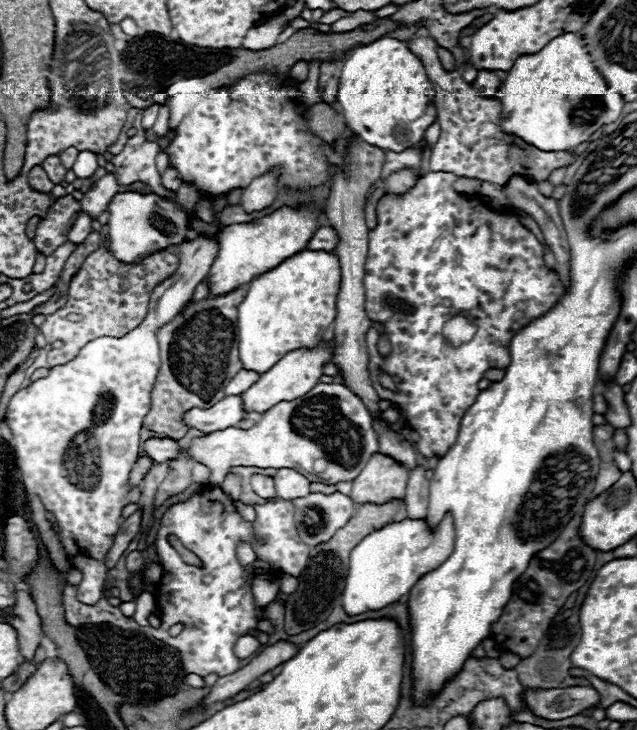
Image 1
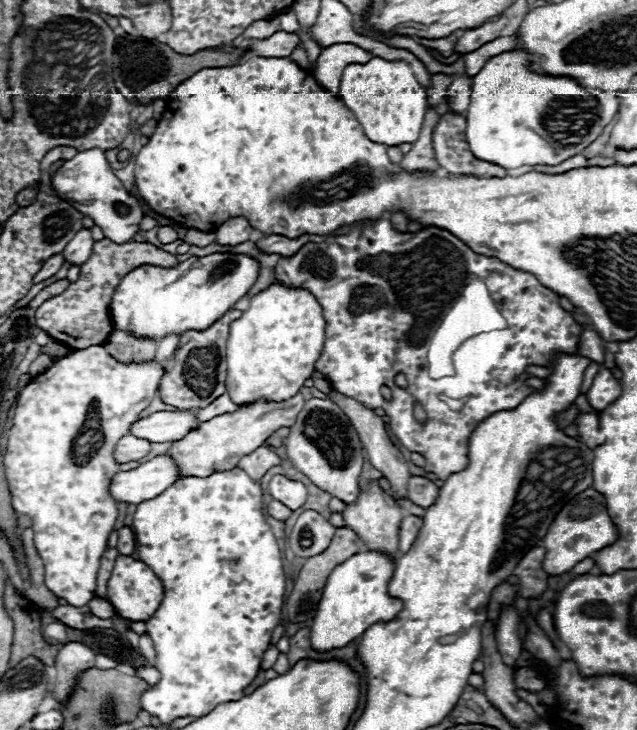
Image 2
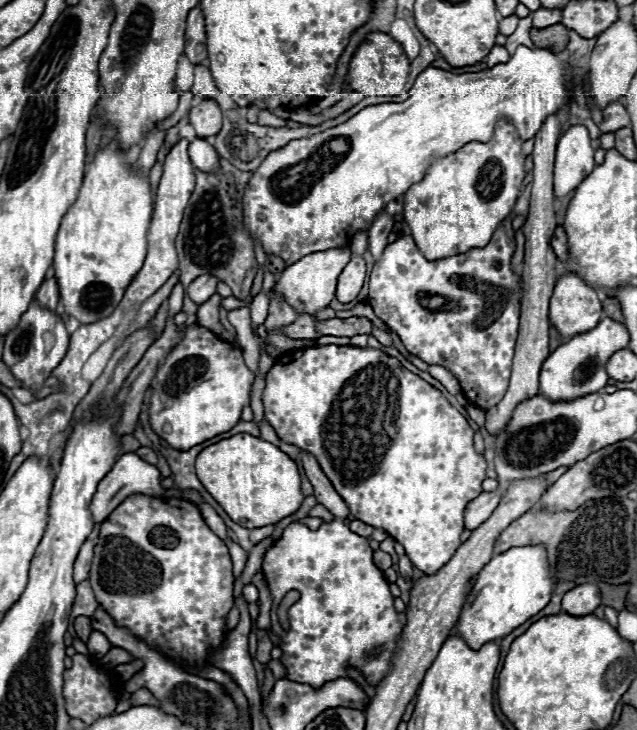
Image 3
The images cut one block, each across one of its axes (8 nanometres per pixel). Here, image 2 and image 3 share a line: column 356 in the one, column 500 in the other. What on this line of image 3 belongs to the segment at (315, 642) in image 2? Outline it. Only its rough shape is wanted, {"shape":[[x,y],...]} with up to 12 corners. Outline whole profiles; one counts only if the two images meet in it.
{"shape":[[514,546],[476,576],[454,634],[474,650],[550,602],[546,546]]}

